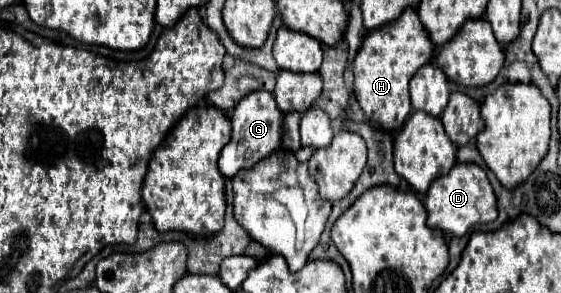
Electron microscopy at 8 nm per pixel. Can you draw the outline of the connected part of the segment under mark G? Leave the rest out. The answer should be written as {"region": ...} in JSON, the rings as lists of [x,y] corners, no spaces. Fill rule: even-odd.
{"region":[[[258,91],[246,95],[232,111],[230,121],[232,121],[232,137],[230,143],[222,149],[218,159],[218,169],[224,177],[232,177],[240,169],[250,169],[250,165],[256,165],[262,157],[268,157],[270,153],[282,147],[284,113],[278,109],[272,93]]]}

